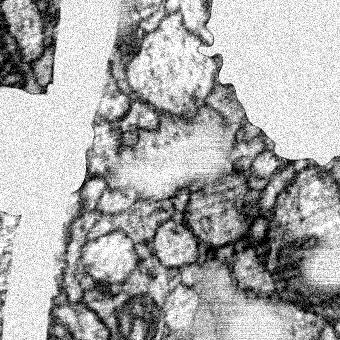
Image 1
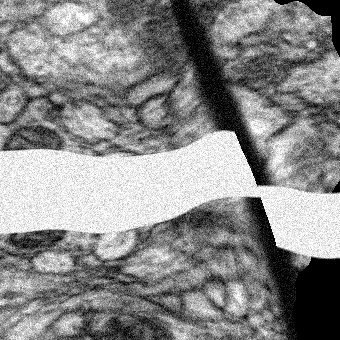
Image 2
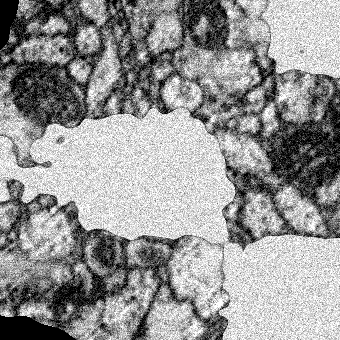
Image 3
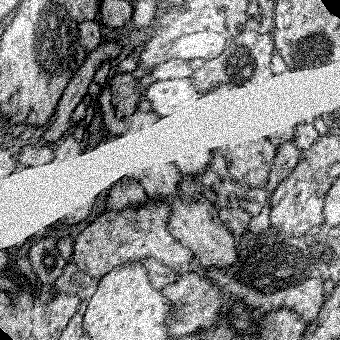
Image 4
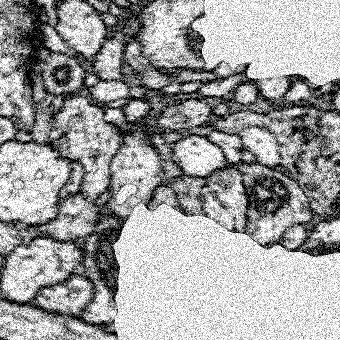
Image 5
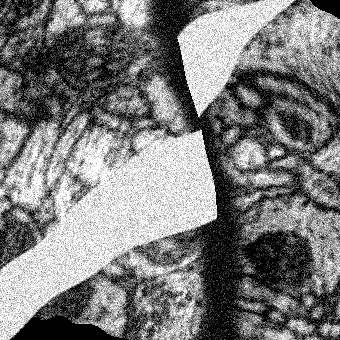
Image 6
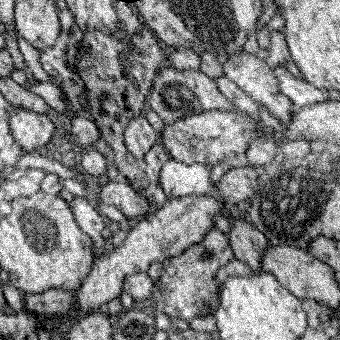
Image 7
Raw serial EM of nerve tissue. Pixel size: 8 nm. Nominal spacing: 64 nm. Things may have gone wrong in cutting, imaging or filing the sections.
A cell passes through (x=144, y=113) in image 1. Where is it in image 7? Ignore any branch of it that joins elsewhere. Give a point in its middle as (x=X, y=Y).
(x=236, y=268)

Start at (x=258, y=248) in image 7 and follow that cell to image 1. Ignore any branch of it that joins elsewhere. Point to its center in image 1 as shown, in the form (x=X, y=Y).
(x=112, y=104)

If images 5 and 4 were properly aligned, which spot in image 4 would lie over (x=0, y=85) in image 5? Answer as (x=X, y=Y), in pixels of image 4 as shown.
(x=45, y=321)

